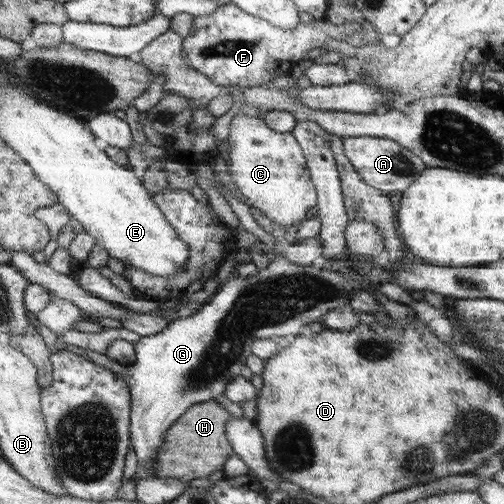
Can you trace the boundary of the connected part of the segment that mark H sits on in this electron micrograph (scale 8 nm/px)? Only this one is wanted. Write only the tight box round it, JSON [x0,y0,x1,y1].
[157,399,233,483]

